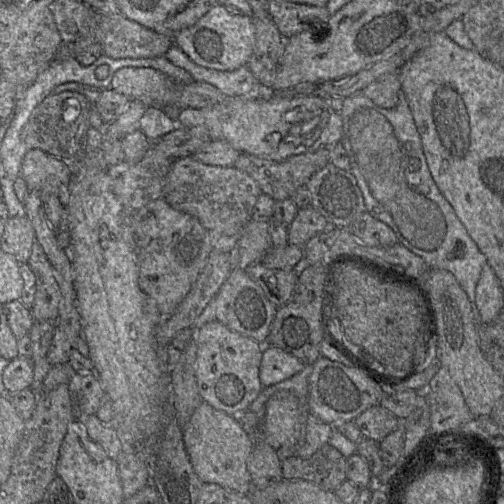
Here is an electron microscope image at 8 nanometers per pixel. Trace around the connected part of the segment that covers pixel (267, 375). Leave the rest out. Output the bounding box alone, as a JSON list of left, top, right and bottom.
[259,345,305,387]

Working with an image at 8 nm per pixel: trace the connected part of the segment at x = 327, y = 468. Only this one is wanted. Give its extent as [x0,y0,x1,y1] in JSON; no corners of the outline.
[281,443,346,491]

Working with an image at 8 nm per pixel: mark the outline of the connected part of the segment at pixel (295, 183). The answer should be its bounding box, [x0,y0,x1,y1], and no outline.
[234,147,330,201]

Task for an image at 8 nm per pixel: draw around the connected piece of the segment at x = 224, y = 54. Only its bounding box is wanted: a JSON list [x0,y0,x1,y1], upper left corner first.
[174,3,254,71]

